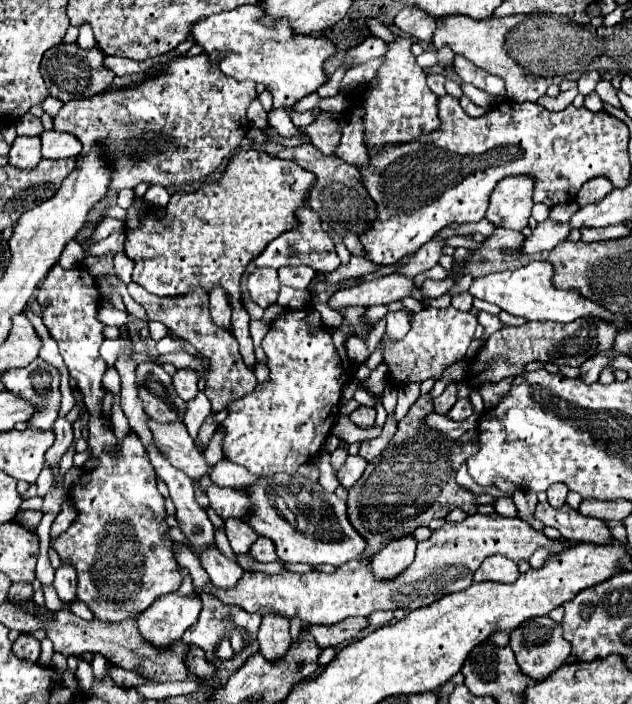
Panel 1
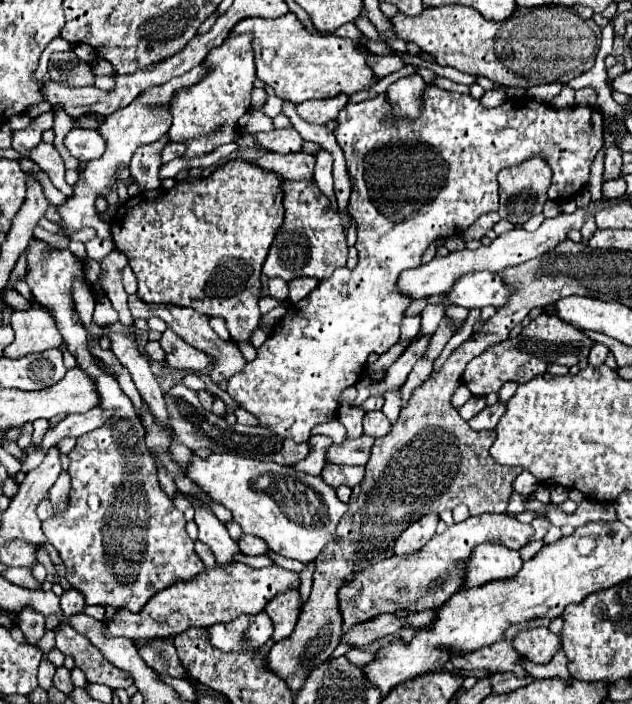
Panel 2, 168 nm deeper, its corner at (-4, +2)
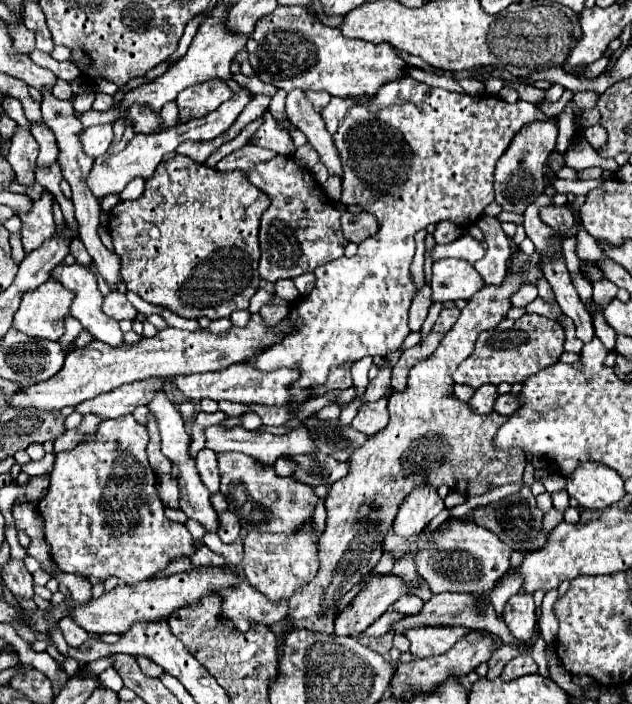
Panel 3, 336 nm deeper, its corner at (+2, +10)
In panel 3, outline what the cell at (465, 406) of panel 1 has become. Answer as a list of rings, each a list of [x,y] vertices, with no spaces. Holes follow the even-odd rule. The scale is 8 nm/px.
[[[484,384],[476,390],[476,394],[470,400],[470,406],[478,412],[478,414],[488,414],[494,408],[494,402],[498,398],[498,390],[494,384]]]

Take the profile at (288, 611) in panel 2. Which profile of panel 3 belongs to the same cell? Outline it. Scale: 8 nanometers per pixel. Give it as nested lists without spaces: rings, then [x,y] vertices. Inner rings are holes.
[[[312,522],[296,528],[292,534],[264,534],[258,530],[248,530],[248,534],[244,538],[242,566],[244,566],[248,582],[256,590],[264,592],[264,596],[270,598],[270,602],[280,602],[280,600],[290,598],[294,594],[294,590],[298,590],[300,586],[306,586],[318,572],[318,536],[314,534]]]

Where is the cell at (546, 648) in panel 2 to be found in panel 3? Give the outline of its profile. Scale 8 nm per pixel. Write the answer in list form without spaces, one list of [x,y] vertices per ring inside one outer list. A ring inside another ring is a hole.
[[[524,592],[514,594],[504,606],[502,618],[508,624],[510,632],[522,642],[528,642],[534,634],[534,626],[536,626],[534,608],[536,606],[534,606],[532,594],[524,594]]]

